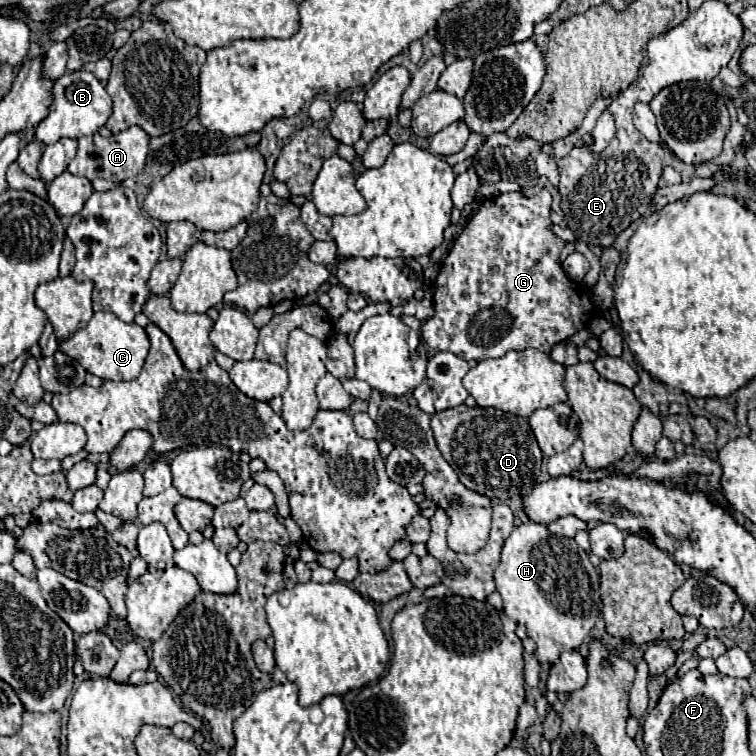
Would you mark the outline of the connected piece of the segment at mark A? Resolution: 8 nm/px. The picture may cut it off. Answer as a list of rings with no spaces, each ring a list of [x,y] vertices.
[[[129,127],[111,137],[101,137],[99,133],[95,133],[79,139],[77,157],[69,164],[67,170],[72,174],[78,174],[79,169],[79,175],[87,177],[89,181],[101,177],[113,183],[121,183],[129,177],[135,177],[141,171],[141,167],[145,167],[147,153],[149,153],[149,135],[141,127]]]

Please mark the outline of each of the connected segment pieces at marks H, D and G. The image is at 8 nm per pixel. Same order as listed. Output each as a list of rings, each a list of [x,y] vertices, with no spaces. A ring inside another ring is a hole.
[[[523,523],[515,527],[509,539],[503,545],[501,565],[495,571],[497,591],[503,597],[505,613],[515,621],[527,627],[529,637],[535,641],[537,661],[553,665],[557,663],[563,651],[579,649],[589,631],[595,627],[599,613],[599,573],[589,561],[589,555],[575,543],[575,539],[559,537],[547,531],[541,523]]]
[[[459,405],[431,417],[431,429],[445,461],[459,475],[459,481],[489,499],[507,501],[529,495],[541,475],[543,453],[535,435],[523,417],[515,417],[497,409]]]
[[[547,189],[535,197],[525,197],[517,191],[481,203],[479,211],[457,235],[435,279],[435,315],[421,325],[421,337],[433,351],[451,351],[465,361],[483,361],[489,357],[501,357],[507,351],[523,351],[529,347],[549,353],[553,345],[569,339],[577,329],[587,325],[585,315],[593,311],[593,305],[583,293],[579,293],[577,285],[561,267],[559,255],[565,241],[549,231],[549,211],[551,195]]]

